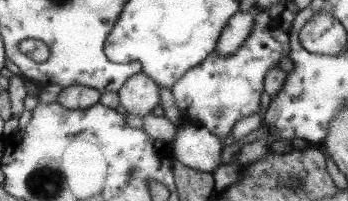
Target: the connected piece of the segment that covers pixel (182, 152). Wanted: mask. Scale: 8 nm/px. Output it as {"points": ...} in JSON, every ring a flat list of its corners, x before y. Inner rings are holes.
{"points":[[183,124,174,134,175,160,201,172,217,170,221,160,221,140,204,126]]}

